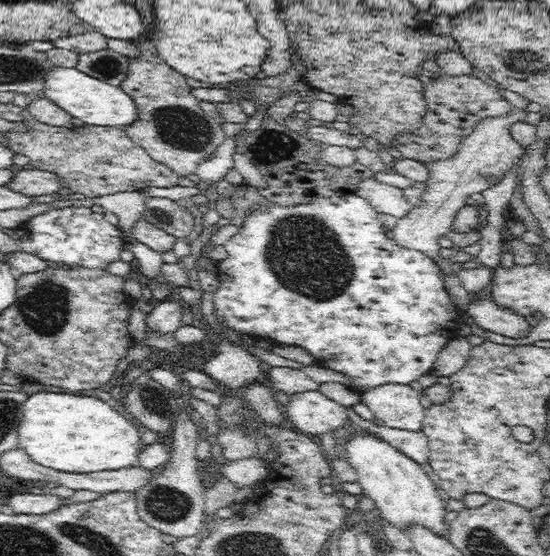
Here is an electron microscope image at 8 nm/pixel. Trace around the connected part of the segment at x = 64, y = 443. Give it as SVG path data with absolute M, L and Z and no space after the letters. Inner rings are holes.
M39 391L31 394L23 404L22 420L18 429L19 447L24 448L32 460L64 472L96 472L96 470L118 470L136 465L138 454L143 447L141 435L130 421L112 408L110 402L104 402L94 396L78 393Z

